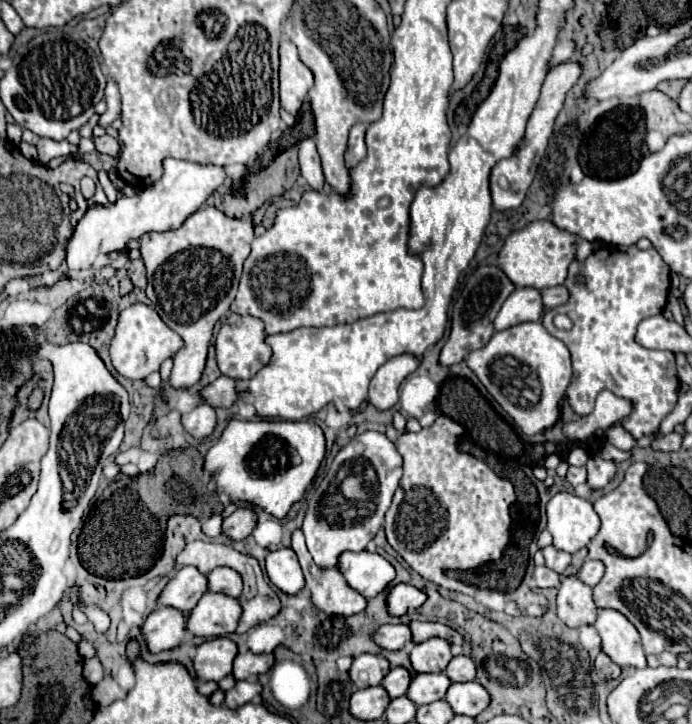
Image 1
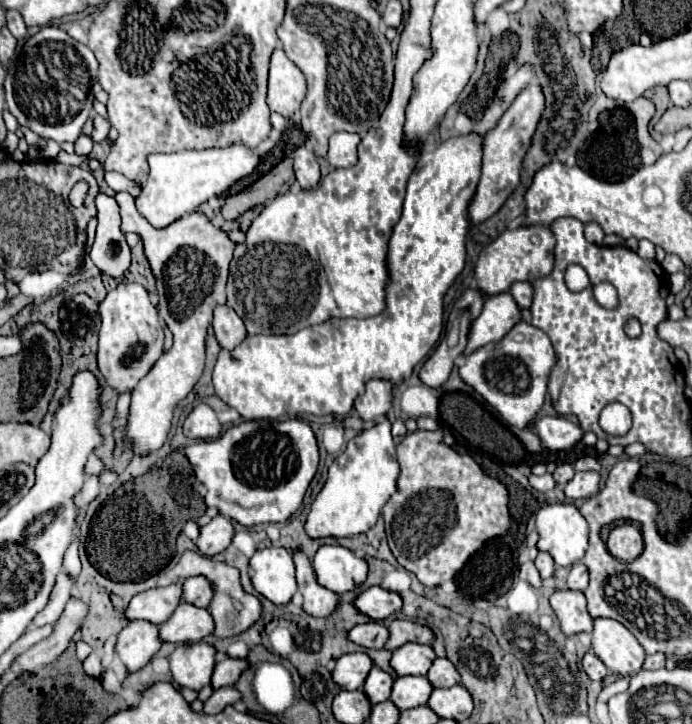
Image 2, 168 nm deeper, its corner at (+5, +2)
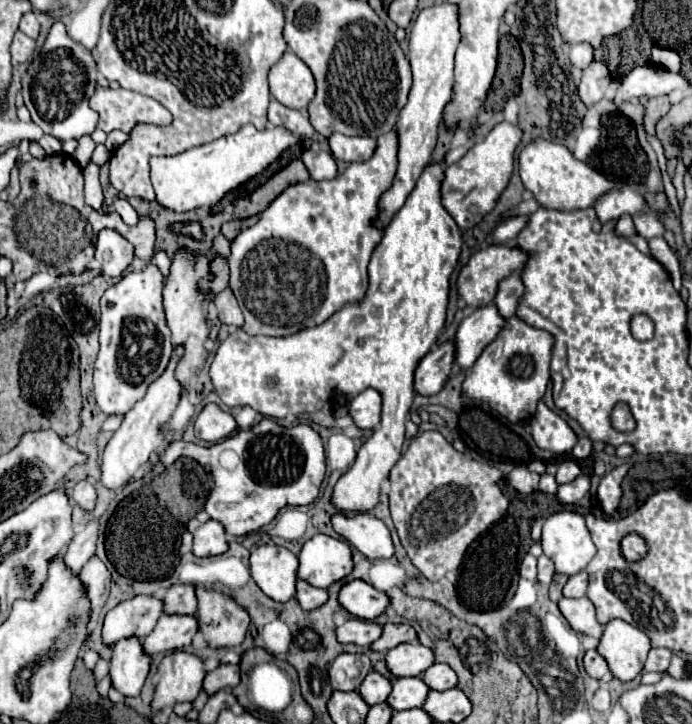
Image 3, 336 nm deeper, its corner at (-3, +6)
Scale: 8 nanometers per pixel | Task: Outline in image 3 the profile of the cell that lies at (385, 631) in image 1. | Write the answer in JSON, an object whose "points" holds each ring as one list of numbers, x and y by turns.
{"points":[[351,618,343,626,337,628,337,640,341,644,351,642,351,644,357,644,357,646,371,646,381,636,381,632,383,632,383,628,377,626,375,622]]}

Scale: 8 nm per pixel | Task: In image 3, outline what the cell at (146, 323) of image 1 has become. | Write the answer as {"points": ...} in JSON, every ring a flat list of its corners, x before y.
{"points":[[155,264,139,272,125,274,117,284,105,290,101,298,99,320,99,354,93,366,93,394,103,414,127,414,145,390,157,380,171,358,171,338,165,326,161,302,163,274]]}

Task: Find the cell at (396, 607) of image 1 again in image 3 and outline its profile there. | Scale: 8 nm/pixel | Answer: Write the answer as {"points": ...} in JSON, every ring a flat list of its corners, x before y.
{"points":[[351,580,341,586,339,604,357,618,375,620,389,606,389,598,385,592,375,590,363,580]]}

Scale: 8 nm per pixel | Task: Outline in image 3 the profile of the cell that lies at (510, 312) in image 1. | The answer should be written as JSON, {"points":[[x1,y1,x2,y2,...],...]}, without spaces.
{"points":[[493,304,477,308,473,310,473,314,461,320,455,332,455,364,459,366,459,370,471,370,483,348,493,342,493,338,497,338,503,324,505,318,499,316]]}

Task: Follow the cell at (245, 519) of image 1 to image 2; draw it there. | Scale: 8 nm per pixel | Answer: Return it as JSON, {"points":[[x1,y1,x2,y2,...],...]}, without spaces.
{"points":[[223,514,215,516,207,526,201,528,201,536,197,538,197,548,205,556,213,556,217,552,223,552,235,536,233,522,225,518]]}

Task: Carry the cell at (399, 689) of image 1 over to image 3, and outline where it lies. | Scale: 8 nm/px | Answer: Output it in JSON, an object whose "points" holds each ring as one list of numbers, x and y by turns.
{"points":[[369,672,359,686,359,694,369,706,385,702,389,692,391,692,391,682,385,676,381,676,379,672]]}

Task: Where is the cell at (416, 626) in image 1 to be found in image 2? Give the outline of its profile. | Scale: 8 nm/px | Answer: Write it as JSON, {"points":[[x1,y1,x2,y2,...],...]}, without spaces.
{"points":[[393,620,389,624,389,640,385,644,387,650,397,650,399,646,407,642,417,642,417,644,433,644,435,634,429,626,411,622,411,620]]}

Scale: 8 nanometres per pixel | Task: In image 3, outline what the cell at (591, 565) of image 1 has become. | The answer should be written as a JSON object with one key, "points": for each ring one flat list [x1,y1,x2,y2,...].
{"points":[[579,572,567,580,563,586,563,596,565,598,583,598,587,592,587,572]]}

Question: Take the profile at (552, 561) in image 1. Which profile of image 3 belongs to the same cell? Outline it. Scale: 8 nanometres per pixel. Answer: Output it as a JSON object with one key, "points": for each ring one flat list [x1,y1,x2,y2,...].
{"points":[[539,556,539,564,537,564,537,582,539,584,551,584,555,576,555,566,547,556]]}

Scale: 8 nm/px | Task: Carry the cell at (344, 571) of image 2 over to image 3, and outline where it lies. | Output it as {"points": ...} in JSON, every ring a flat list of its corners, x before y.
{"points":[[325,534,309,538,297,558,297,578,309,582,315,588,327,588,353,570,349,544]]}

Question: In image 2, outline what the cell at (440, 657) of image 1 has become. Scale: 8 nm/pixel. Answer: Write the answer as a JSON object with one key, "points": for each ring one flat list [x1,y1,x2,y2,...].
{"points":[[411,642,411,644,405,644,393,652,391,666,397,672,397,676,407,676,407,674,425,676,435,658,437,656,431,646]]}

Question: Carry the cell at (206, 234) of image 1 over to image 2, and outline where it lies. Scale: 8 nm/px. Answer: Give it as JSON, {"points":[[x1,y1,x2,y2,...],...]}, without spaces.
{"points":[[117,192,115,200,119,204,119,212,121,216,121,230,123,232,135,232,145,248,145,256,151,264,151,272,155,276,155,292,161,300,157,300,157,310,159,310,159,318,167,324,167,328,173,332,173,348,169,352,165,352,155,366,149,370,149,374,135,386,133,390,133,398,131,398,131,406,129,406,129,424,127,424,127,434,133,438,133,450,139,454,149,454,157,448,163,446,169,428,171,428,171,418,173,418,173,406,177,402,181,402,195,386,195,382,199,380,199,376,203,374,203,366,205,366,205,334,207,328,211,324,213,318,213,310,219,304,225,304,225,284,227,284,227,276,229,276,229,262,233,258,233,250,235,250,235,242,229,238,229,232,221,230,219,226,215,226,205,214,201,212,193,212,187,214,179,220,175,220,173,224,169,224,163,230,155,230,135,208,133,196,129,192]]}

